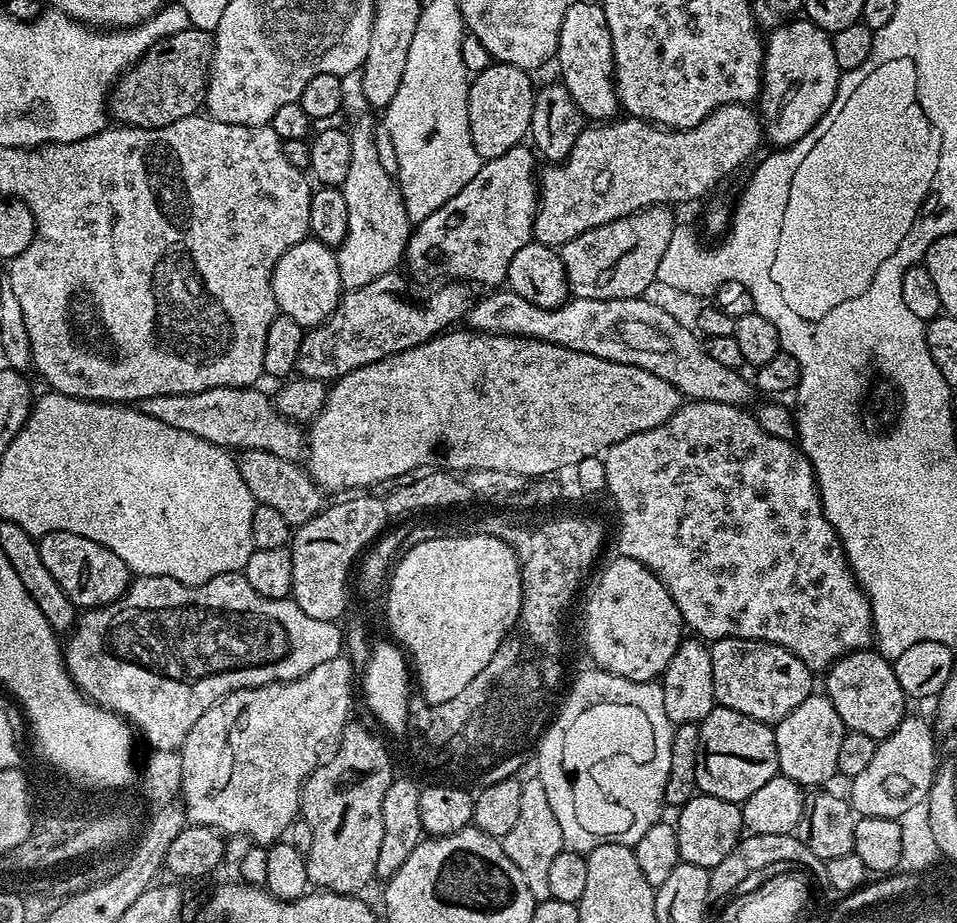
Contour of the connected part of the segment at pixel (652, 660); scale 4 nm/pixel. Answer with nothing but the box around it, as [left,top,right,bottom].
[584,555,686,684]

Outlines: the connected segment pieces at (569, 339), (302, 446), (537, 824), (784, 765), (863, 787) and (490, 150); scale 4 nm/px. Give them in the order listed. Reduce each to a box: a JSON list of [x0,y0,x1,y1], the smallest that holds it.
[[468,290,754,406],[139,387,306,461],[502,778,566,902],[774,694,846,786],[846,715,937,818],[468,62,534,161]]

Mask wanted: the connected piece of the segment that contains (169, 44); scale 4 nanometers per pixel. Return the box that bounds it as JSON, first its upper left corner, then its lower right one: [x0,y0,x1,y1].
[108,26,214,128]

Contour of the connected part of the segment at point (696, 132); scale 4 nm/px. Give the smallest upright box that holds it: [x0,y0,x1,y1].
[532,104,765,250]

